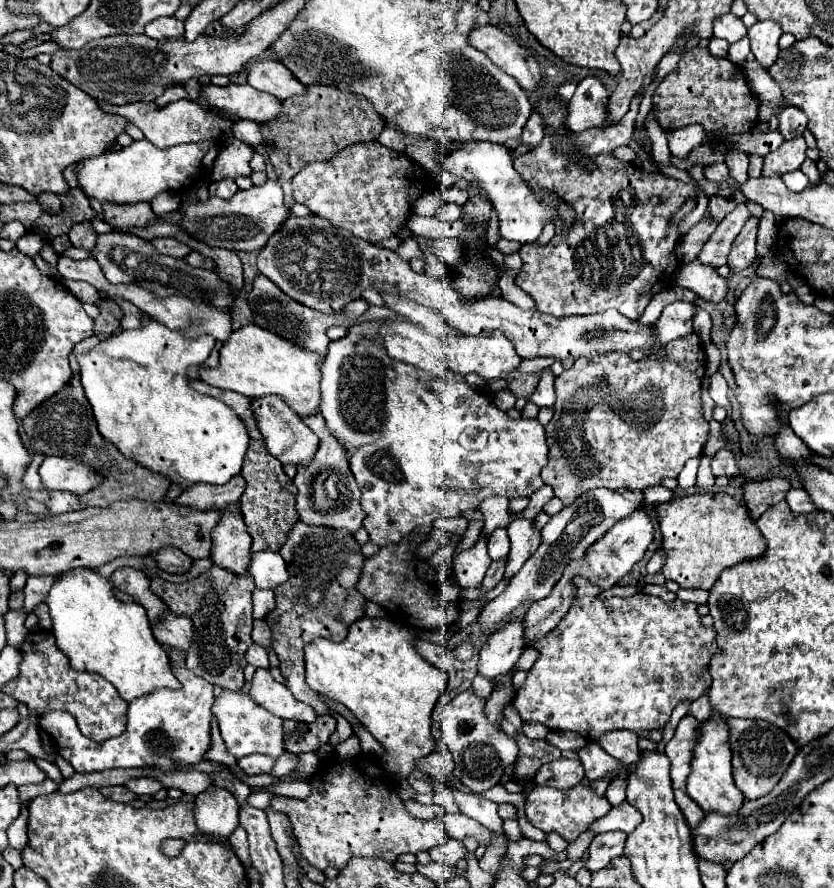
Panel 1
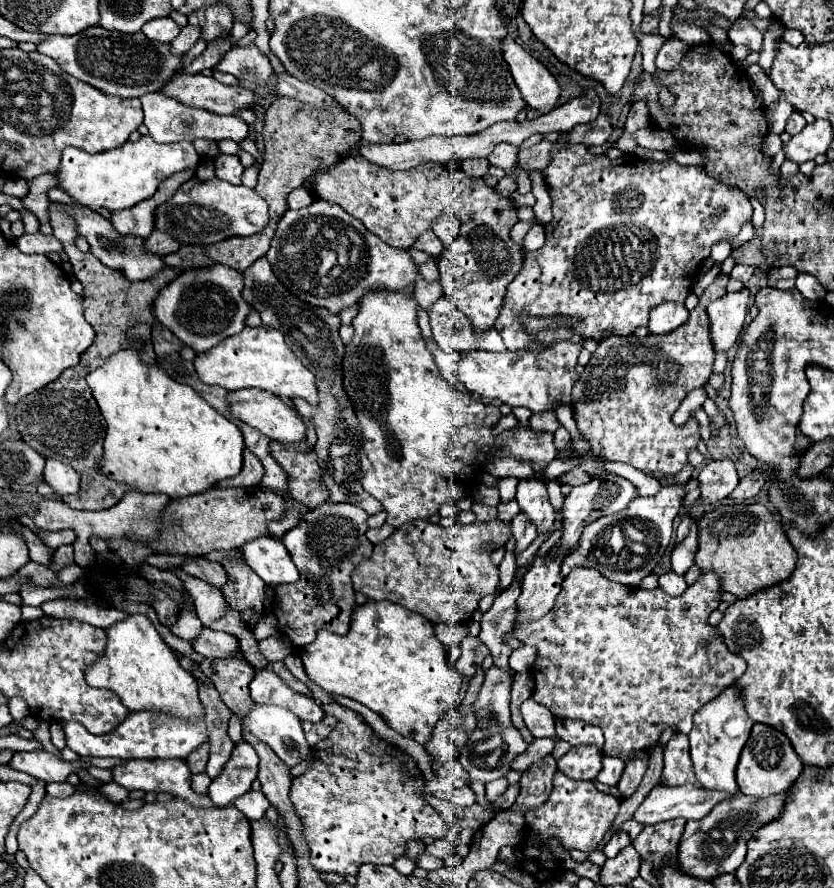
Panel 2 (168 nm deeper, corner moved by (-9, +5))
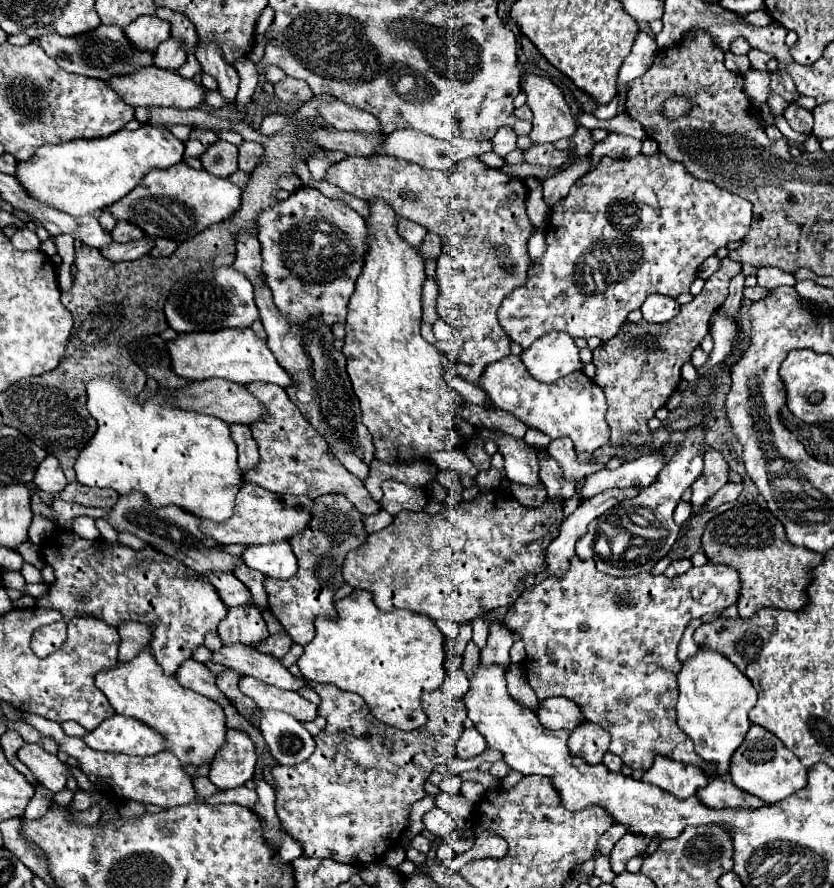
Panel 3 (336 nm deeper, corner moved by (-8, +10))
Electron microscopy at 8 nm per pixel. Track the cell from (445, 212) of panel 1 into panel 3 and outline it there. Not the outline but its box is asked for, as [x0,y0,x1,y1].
[420,232,442,260]

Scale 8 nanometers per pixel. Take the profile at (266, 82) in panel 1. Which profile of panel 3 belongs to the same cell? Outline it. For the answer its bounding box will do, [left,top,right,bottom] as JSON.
[318,100,380,134]

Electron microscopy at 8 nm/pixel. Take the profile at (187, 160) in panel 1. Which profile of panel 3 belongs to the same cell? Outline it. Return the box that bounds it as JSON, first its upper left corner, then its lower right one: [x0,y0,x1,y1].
[18,124,184,216]

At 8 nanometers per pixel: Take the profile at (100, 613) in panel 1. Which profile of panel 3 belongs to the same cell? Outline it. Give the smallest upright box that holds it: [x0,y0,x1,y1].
[96,646,226,764]

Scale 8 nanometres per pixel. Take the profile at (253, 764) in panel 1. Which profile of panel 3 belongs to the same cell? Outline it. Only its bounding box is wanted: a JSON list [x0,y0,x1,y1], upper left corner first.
[210,730,256,788]

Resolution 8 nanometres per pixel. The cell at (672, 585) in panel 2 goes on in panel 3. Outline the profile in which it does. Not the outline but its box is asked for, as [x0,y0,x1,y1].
[664,558,692,578]

